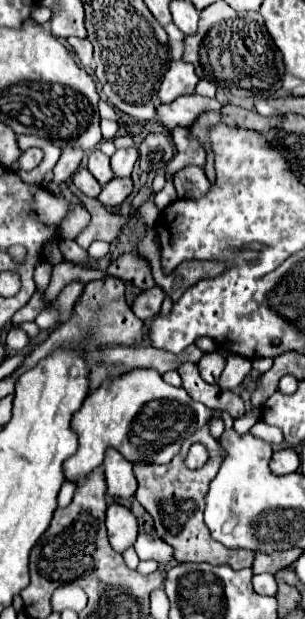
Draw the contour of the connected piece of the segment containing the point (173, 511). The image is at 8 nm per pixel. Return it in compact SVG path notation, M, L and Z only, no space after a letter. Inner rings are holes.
M207 422L203 428L199 428L191 438L187 438L181 446L181 452L169 462L169 464L145 464L139 462L133 466L135 478L139 482L135 498L141 502L141 506L153 516L155 530L161 540L165 540L173 548L173 558L177 562L209 562L209 564L229 564L235 570L251 568L253 564L253 550L243 548L227 548L221 542L213 540L209 534L209 528L203 522L203 510L205 510L205 492L209 490L209 482L215 478L223 458L219 456L219 444L211 436ZM201 442L209 448L209 460L199 470L185 468L183 460L187 456L187 450L191 444Z

